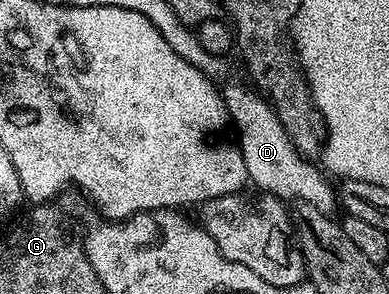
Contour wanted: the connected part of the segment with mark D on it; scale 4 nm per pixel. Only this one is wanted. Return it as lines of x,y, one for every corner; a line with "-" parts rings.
230,85
224,89
224,100
226,115
242,153
249,184
283,202
311,205
321,213
333,214
334,205
336,209
335,186
326,182
327,174
321,168
318,170
314,163
298,152
270,102
259,96
253,88
245,89
242,85

